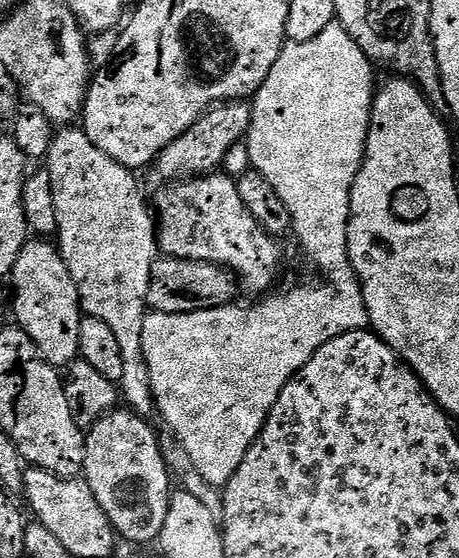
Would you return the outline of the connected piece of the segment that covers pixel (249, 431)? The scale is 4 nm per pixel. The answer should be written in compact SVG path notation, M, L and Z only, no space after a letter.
M335 22L328 25L328 29L324 29L324 33L320 33L320 37L312 37L312 41L287 42L286 46L282 48L280 57L276 57L276 65L272 65L272 73L268 73L268 77L262 82L257 95L252 99L250 133L244 140L250 154L251 168L264 176L268 185L272 185L272 189L276 189L276 193L280 193L280 201L284 201L284 205L288 205L293 238L298 238L298 243L302 246L307 261L314 266L314 271L318 276L308 280L307 283L294 283L287 291L275 290L273 293L251 302L254 303L251 307L231 305L196 313L180 313L179 315L156 311L147 314L144 321L144 357L148 361L148 373L152 373L152 389L154 390L154 399L158 403L158 415L166 422L165 426L168 430L178 438L178 443L186 450L188 457L192 457L192 465L196 465L200 477L204 477L204 481L208 481L220 489L225 488L227 481L236 473L236 469L240 469L248 449L258 439L258 434L262 432L262 427L266 424L271 409L276 405L284 385L288 385L290 378L328 341L349 331L364 331L370 327L368 309L364 305L362 296L362 284L359 283L358 275L350 263L350 254L346 244L348 241L346 226L350 223L350 190L354 184L356 173L362 167L362 160L366 158L366 138L370 132L370 110L376 94L374 71L376 71L375 64L370 62L364 49L360 49L360 45L356 45L356 41L352 41L352 37L348 37L345 29Z

